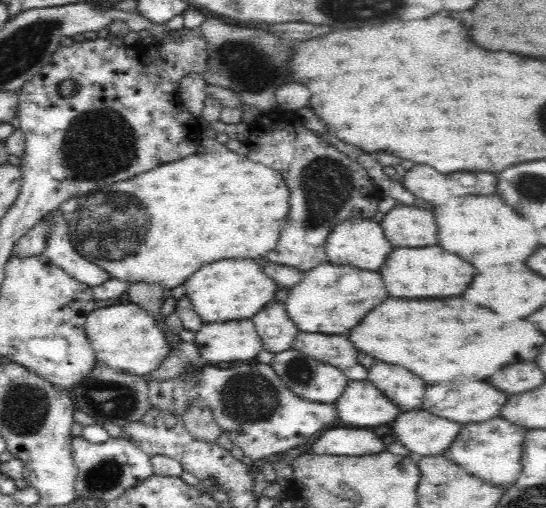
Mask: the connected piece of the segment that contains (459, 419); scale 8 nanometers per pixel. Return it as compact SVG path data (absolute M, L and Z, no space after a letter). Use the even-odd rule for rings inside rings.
M463 381L459 387L453 387L453 389L451 389L451 385L447 385L447 387L445 385L447 383L439 383L439 385L429 385L425 389L421 411L427 411L437 417L458 424L472 424L499 416L501 407L507 401L505 393L501 393L495 387L491 387L487 383L481 383L481 381Z

